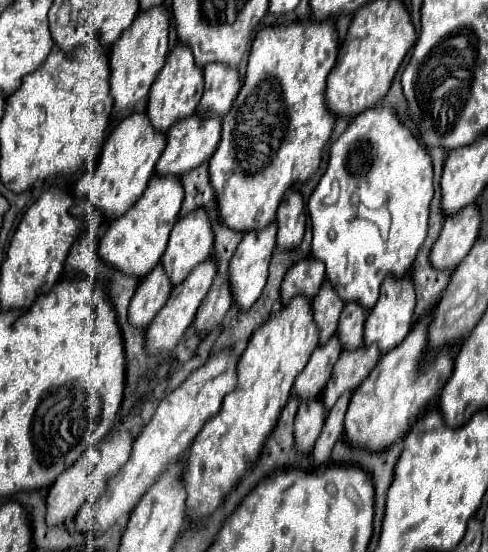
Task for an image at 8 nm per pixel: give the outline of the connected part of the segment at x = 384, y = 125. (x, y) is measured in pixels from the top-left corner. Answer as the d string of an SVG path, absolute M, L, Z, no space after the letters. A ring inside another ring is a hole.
M373 106L351 120L347 130L341 134L341 138L333 144L331 156L329 156L329 168L325 170L319 186L309 198L309 214L313 224L313 258L321 260L327 268L327 282L335 288L335 292L345 302L359 302L365 310L371 310L375 306L375 300L379 298L379 288L387 276L403 278L409 268L411 260L415 260L415 252L421 248L425 236L427 236L427 218L429 218L429 204L433 198L433 164L431 156L425 152L425 148L417 142L417 138L399 122L397 114L387 106ZM333 182L339 182L339 198L335 204L323 204L325 196L329 196ZM361 202L369 204L385 204L387 208L399 206L403 210L403 226L401 236L387 236L383 238L377 224L363 222L359 218L357 206Z

